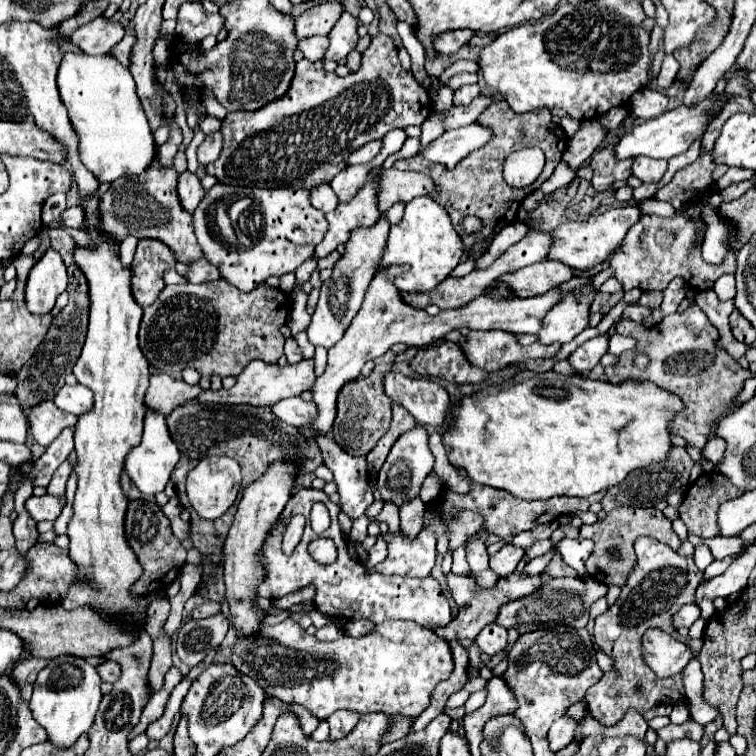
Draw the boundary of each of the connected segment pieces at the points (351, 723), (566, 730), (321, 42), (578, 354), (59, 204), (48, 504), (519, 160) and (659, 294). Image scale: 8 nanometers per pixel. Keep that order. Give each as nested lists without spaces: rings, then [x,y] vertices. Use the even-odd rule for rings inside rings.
[[[337,710],[327,718],[331,728],[331,740],[339,740],[351,732],[359,720],[359,714],[353,710]]]
[[[559,718],[557,722],[553,722],[553,726],[551,726],[551,730],[549,730],[549,736],[547,736],[549,748],[551,748],[553,752],[563,750],[563,748],[573,740],[573,724],[575,724],[575,722],[567,722],[567,720],[563,720],[563,718]]]
[[[312,36],[304,38],[298,42],[297,48],[303,52],[304,58],[317,62],[323,60],[325,50],[329,47],[329,38],[327,36]]]
[[[597,336],[587,340],[583,346],[579,346],[567,360],[573,366],[573,370],[577,374],[585,374],[589,370],[593,370],[597,366],[597,362],[601,360],[601,356],[607,352],[607,342],[609,336]]]
[[[55,192],[43,204],[43,224],[51,228],[59,228],[59,216],[65,210],[65,192]]]
[[[49,494],[31,496],[25,502],[25,510],[37,522],[41,522],[41,520],[57,520],[63,506],[65,506],[65,498],[55,498],[55,496],[49,496]]]
[[[537,148],[513,152],[503,165],[504,180],[514,188],[526,187],[537,180],[543,172],[545,158]]]
[[[646,291],[642,293],[642,296],[636,302],[636,304],[655,309],[661,305],[663,297],[664,296],[662,291]]]

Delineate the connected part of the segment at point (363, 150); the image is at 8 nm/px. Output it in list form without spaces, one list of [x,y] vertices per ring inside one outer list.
[[[373,140],[373,142],[365,144],[357,152],[353,152],[353,156],[349,156],[349,164],[367,164],[381,152],[381,148],[383,148],[381,140]]]

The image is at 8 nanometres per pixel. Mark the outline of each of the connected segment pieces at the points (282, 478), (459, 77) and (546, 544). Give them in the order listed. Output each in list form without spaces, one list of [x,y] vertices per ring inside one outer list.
[[[271,464],[265,476],[261,476],[261,480],[255,480],[243,490],[233,526],[227,534],[223,546],[223,576],[227,586],[231,622],[237,638],[249,638],[251,634],[257,634],[263,626],[263,618],[267,618],[267,612],[257,606],[257,588],[267,578],[267,568],[261,562],[261,550],[271,530],[279,524],[281,512],[291,498],[291,488],[295,486],[297,478],[295,472],[297,468],[293,468],[293,464]]]
[[[455,74],[453,78],[449,78],[447,86],[457,90],[457,88],[461,88],[465,84],[473,84],[473,82],[477,82],[477,74]]]
[[[539,540],[539,542],[535,542],[535,544],[527,550],[527,558],[531,560],[531,558],[535,558],[535,556],[541,556],[541,554],[549,552],[551,548],[553,548],[553,542],[551,542],[551,540]]]

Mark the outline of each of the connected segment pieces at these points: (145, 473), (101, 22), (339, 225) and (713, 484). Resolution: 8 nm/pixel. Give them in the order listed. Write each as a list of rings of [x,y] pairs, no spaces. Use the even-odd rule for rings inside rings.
[[[145,406],[145,430],[143,430],[143,438],[141,444],[135,446],[129,456],[125,458],[125,472],[129,474],[129,478],[133,480],[133,484],[143,492],[143,494],[157,494],[163,492],[169,476],[175,468],[175,464],[179,462],[179,448],[173,442],[169,428],[167,428],[167,416],[159,414],[157,410],[151,410]]]
[[[99,16],[93,22],[77,28],[71,34],[71,42],[77,44],[83,52],[93,56],[107,54],[117,42],[121,42],[125,30],[119,22],[109,22],[107,18]]]
[[[369,182],[349,204],[339,204],[331,214],[327,214],[329,230],[315,248],[317,258],[327,256],[339,244],[345,244],[353,228],[373,226],[381,218],[381,210],[377,208],[377,192],[379,182]]]
[[[703,472],[687,490],[679,518],[685,522],[689,534],[713,538],[717,536],[717,508],[741,494],[743,492],[721,476],[721,472]]]

